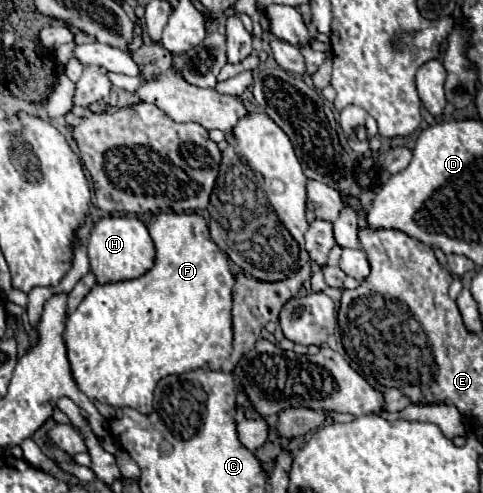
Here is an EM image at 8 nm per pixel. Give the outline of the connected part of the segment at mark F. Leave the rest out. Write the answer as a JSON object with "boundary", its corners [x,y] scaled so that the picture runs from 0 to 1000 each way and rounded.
{"boundary":[[[331,430],[331,434],[315,434],[311,438],[311,450],[306,450],[306,471],[315,479],[315,491],[323,499],[323,527],[319,527],[319,540],[277,564],[277,568],[248,568],[248,572],[228,572],[228,576],[199,576],[195,588],[166,613],[166,621],[141,641],[141,653],[137,653],[137,673],[133,673],[133,686],[137,686],[137,706],[141,706],[141,726],[145,726],[145,738],[149,738],[149,759],[153,759],[153,771],[161,779],[161,787],[182,803],[182,807],[199,807],[207,815],[219,815],[228,824],[244,824],[244,828],[257,828],[257,824],[269,824],[277,832],[286,832],[290,840],[311,840],[317,834],[319,813],[319,783],[327,775],[327,767],[344,763],[344,759],[377,759],[385,751],[398,751],[398,746],[435,746],[435,751],[455,751],[464,742],[464,734],[476,726],[476,714],[480,714],[480,682],[484,682],[484,669],[480,669],[480,617],[484,617],[484,556],[476,548],[476,531],[472,531],[472,519],[464,507],[455,507],[447,499],[447,491],[435,483],[435,467],[431,467],[431,450],[422,438],[414,434],[402,434],[402,430],[381,430],[381,434],[364,434],[364,430]]]}

